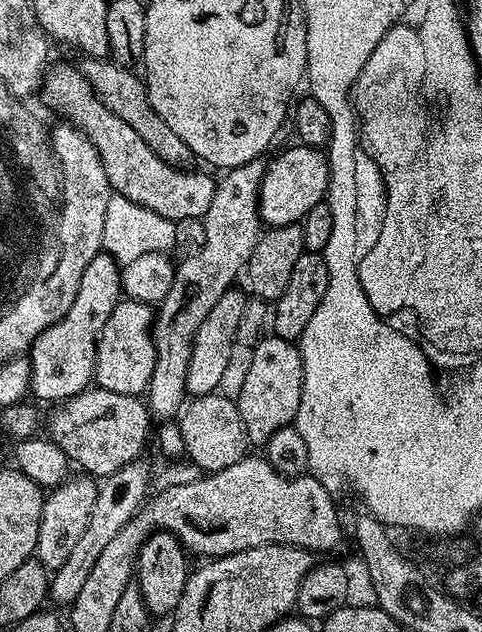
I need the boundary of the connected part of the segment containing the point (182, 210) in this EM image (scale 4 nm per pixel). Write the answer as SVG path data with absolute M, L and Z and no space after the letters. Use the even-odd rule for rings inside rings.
M51 65L44 75L41 94L48 109L66 114L65 121L92 140L114 194L124 196L176 224L183 224L189 218L201 220L208 212L214 196L215 179L164 164L164 160L160 160L160 156L140 140L139 133L131 125L124 124L104 106L77 65Z

